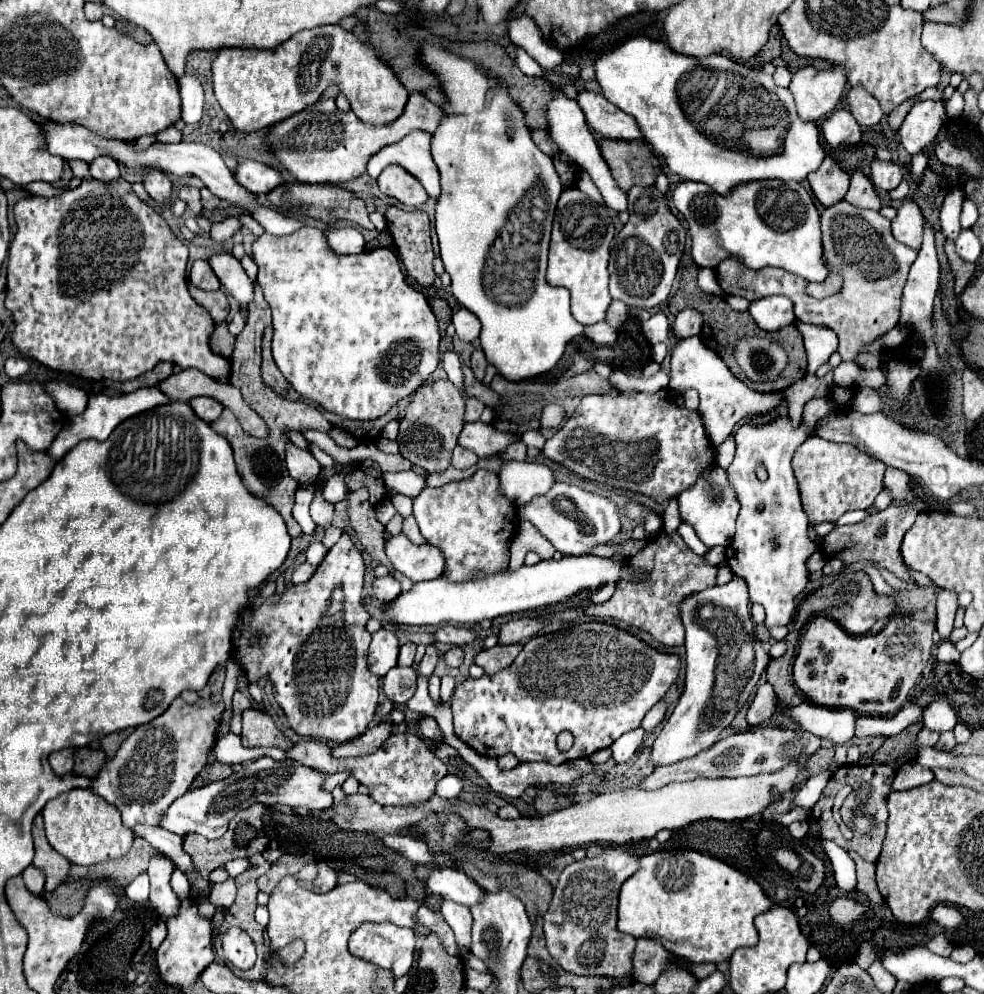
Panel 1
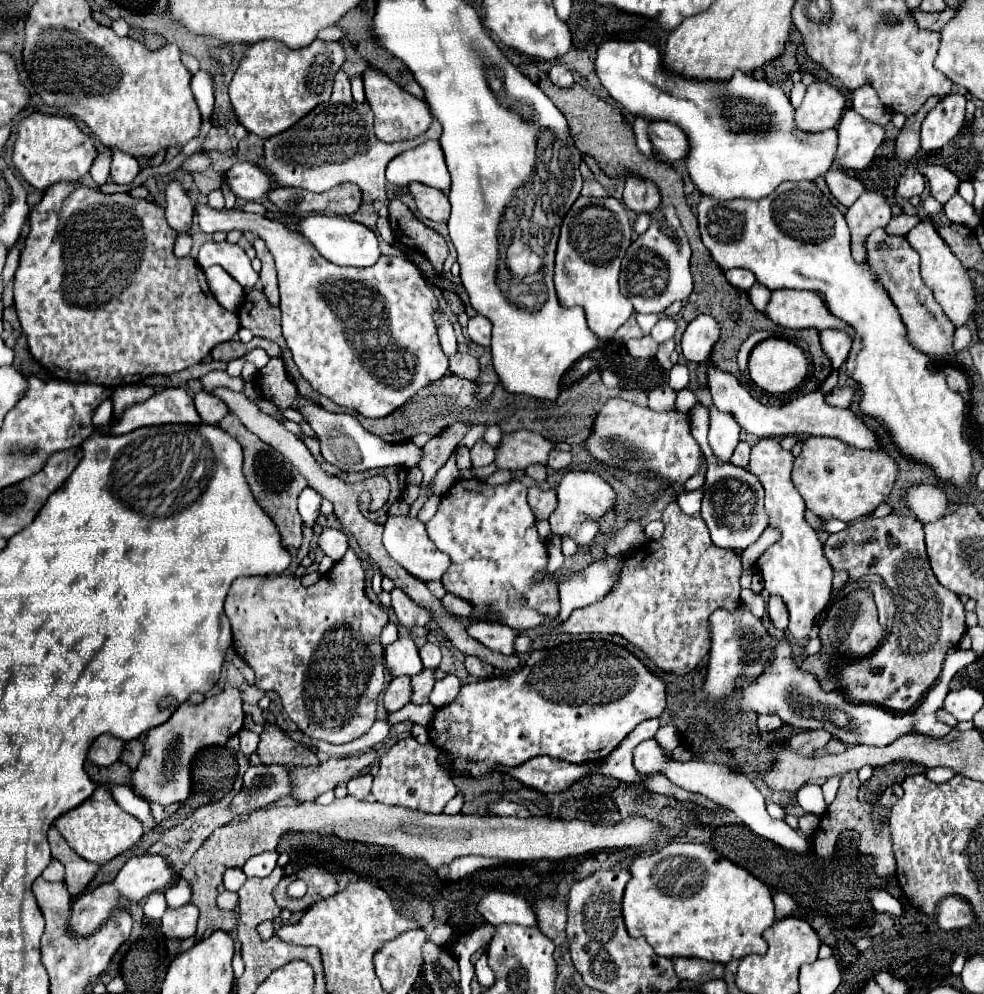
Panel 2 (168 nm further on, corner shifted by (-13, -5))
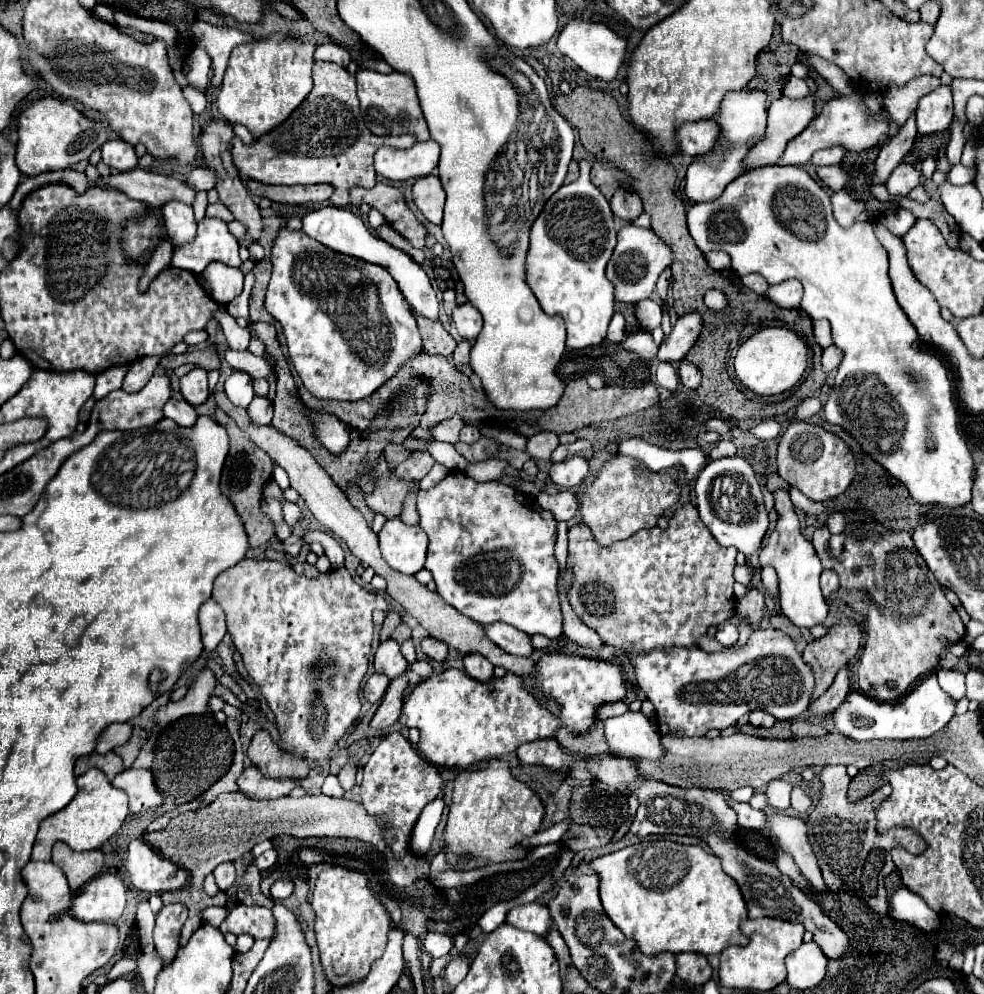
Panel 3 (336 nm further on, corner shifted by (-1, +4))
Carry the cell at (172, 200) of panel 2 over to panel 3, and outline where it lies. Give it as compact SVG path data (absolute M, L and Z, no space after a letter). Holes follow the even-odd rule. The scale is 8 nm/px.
M168 201L162 205L162 217L168 231L168 237L174 245L188 243L196 235L196 221L192 207L186 207L182 201Z

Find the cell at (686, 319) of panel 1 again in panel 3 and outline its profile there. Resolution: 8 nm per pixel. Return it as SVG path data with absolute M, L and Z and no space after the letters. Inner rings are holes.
M688 311L686 315L678 317L672 327L668 339L662 341L658 359L662 361L680 361L686 357L690 347L696 343L702 329L702 315L698 311Z

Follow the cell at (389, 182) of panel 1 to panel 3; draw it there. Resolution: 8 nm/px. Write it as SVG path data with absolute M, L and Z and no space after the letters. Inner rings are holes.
M436 175L416 179L416 183L412 187L412 199L430 223L440 225L442 209L444 209L444 191L442 191L440 179Z

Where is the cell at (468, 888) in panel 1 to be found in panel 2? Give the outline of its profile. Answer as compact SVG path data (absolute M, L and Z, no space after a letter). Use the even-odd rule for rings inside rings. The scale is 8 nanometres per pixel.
M488 890L480 904L478 912L484 916L490 924L520 924L520 926L538 926L534 908L520 896Z

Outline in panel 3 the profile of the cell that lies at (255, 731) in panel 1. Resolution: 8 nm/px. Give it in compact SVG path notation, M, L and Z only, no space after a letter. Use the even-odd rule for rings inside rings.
M266 729L254 733L248 745L250 761L268 777L292 777L292 779L306 779L310 773L308 763L288 751L280 751L278 743Z

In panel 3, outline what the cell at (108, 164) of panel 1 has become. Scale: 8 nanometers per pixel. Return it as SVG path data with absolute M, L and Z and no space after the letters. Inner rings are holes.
M116 139L102 145L102 163L114 171L130 171L136 167L138 157L134 153L134 147L128 147L128 143Z

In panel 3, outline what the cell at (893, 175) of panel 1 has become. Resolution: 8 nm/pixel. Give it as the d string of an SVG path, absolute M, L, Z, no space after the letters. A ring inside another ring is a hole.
M900 163L886 181L886 187L892 195L906 195L916 185L920 185L920 173L908 163Z

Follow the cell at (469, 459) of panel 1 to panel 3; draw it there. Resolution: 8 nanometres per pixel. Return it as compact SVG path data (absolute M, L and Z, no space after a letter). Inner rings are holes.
M464 425L464 429L460 431L460 441L462 443L474 443L480 439L480 431L474 425Z

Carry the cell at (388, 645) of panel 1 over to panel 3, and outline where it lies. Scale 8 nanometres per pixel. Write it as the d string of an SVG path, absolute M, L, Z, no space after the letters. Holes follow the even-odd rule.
M390 637L380 643L374 655L374 667L376 667L376 673L384 673L390 679L402 675L408 669L408 661L400 653L400 643L396 639Z

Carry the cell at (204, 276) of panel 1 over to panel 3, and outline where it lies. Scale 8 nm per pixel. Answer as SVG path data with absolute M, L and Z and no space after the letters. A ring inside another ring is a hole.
M210 263L202 275L204 285L208 287L208 293L214 301L218 303L230 303L232 299L236 299L242 293L242 283L244 283L244 275L240 269L228 267L224 263Z

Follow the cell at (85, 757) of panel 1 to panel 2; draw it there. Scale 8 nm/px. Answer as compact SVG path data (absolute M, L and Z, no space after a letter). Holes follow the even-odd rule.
M86 762L86 772L88 772L90 780L94 780L96 784L126 784L126 786L130 786L132 770L124 762L114 762L108 768Z

